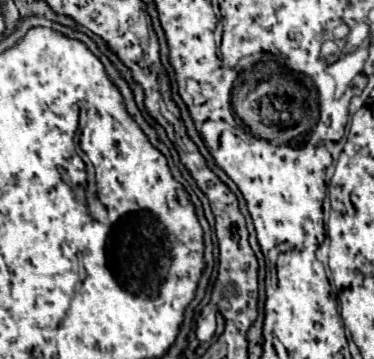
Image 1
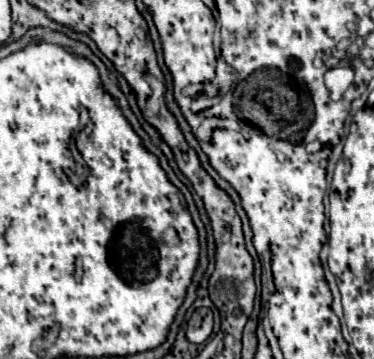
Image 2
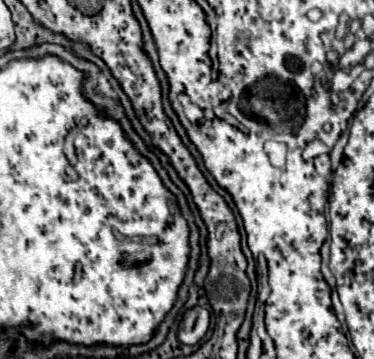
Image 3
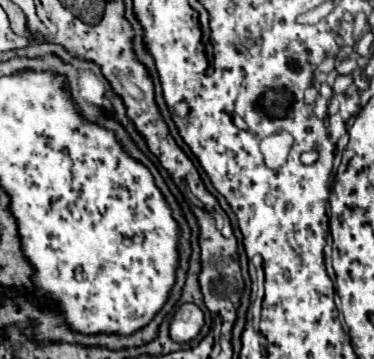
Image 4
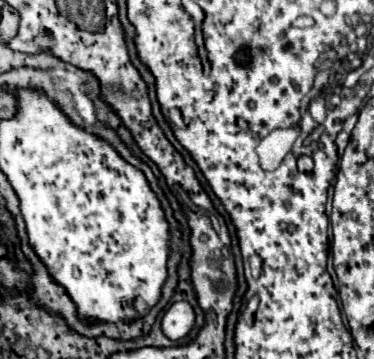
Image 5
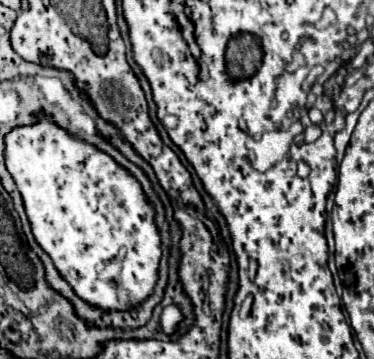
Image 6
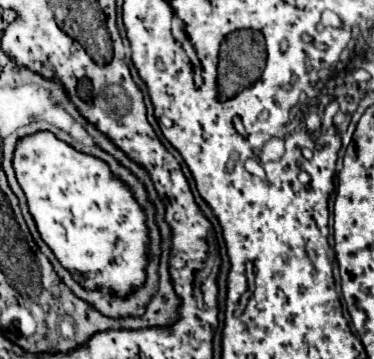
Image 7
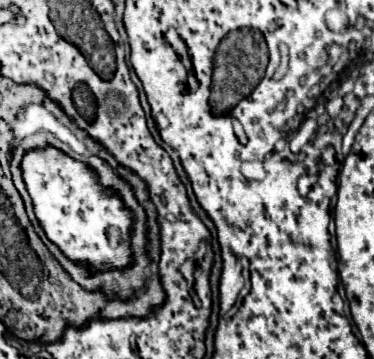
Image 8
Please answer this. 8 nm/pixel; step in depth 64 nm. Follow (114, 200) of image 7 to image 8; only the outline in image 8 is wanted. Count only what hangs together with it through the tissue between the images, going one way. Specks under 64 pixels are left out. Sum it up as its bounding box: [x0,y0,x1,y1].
[22,148,130,270]

